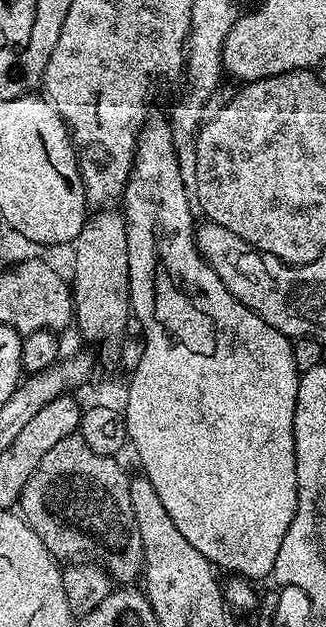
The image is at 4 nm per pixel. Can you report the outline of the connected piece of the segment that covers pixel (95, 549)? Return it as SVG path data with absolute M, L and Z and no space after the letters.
M81 436L61 439L37 463L18 508L57 562L101 565L112 582L135 583L143 572L141 531L137 531L129 499L131 477L119 463L116 458L97 455Z

